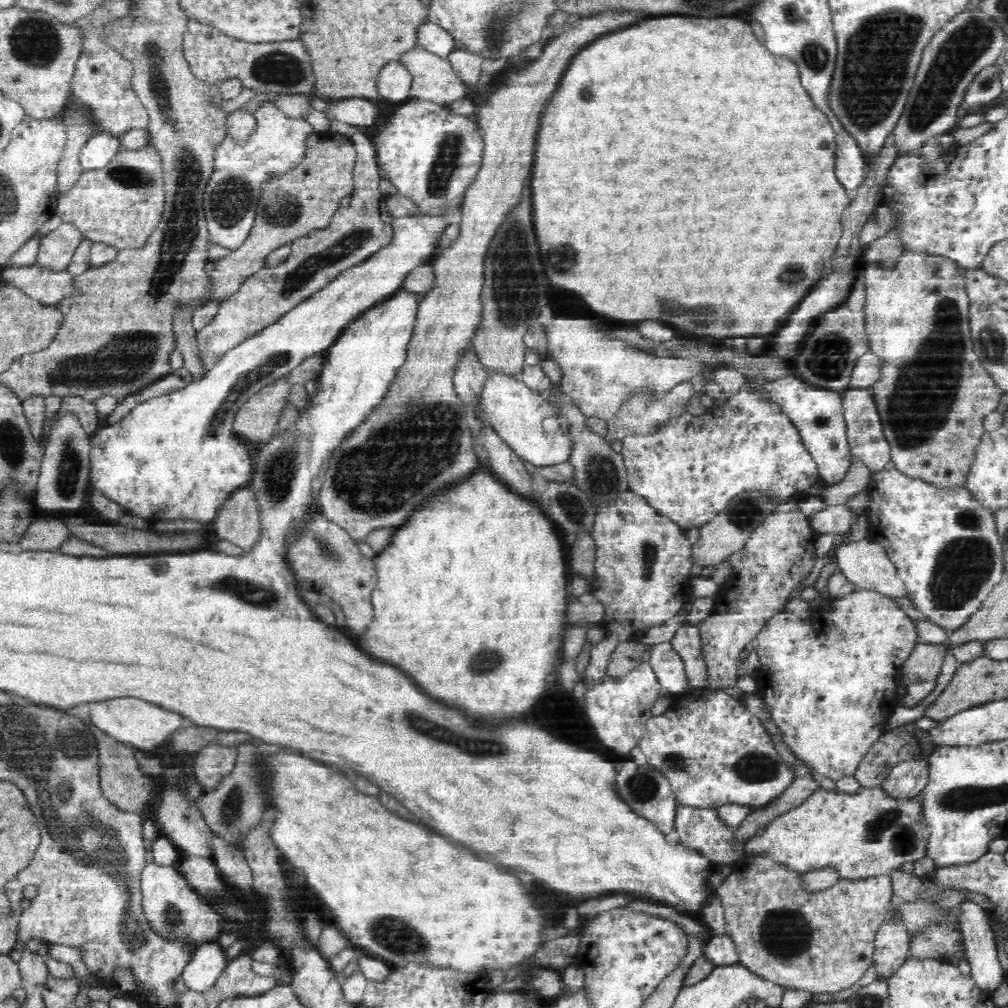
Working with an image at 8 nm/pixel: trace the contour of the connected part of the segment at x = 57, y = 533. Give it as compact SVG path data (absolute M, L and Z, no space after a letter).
M52 517L34 518L25 534L18 540L24 552L56 551L62 541L69 538L68 529L63 522Z

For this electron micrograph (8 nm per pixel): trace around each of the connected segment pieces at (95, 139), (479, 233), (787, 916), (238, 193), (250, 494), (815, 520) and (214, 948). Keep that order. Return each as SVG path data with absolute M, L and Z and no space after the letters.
M92 135L80 152L78 163L82 172L100 170L108 166L122 151L119 138L106 135Z
M606 12L604 15L592 16L592 18L583 17L581 21L574 23L572 29L567 33L562 33L561 36L551 37L547 43L545 43L542 49L538 50L538 54L534 55L534 58L529 62L522 65L519 65L519 77L514 83L503 82L503 85L490 96L487 100L486 106L477 107L475 112L479 114L478 120L479 125L486 140L486 150L484 153L482 168L480 169L478 178L474 181L474 184L469 188L468 194L465 196L465 201L461 206L461 214L459 216L460 221L460 231L459 236L455 242L452 243L452 246L449 249L443 250L440 255L436 256L437 261L435 262L435 271L436 271L436 290L432 294L428 294L419 299L418 308L416 312L415 326L413 330L413 337L411 338L406 362L402 365L402 368L398 371L396 380L392 383L391 389L387 394L387 397L384 399L384 402L381 404L382 408L378 407L376 412L372 413L369 416L369 419L366 420L365 425L362 425L358 430L351 436L351 439L344 443L337 453L334 453L333 459L329 462L327 469L325 470L325 476L323 480L324 486L322 490L318 492L318 510L322 516L328 520L331 524L340 527L340 529L346 531L350 537L352 537L356 542L364 541L364 538L368 536L368 533L374 529L381 529L382 527L392 527L400 526L413 514L416 510L416 506L419 506L428 495L436 493L442 486L445 486L450 482L450 479L456 479L465 475L470 474L476 470L480 465L478 463L478 457L472 449L472 437L471 432L468 428L468 421L466 416L452 416L452 414L467 414L466 405L462 400L457 396L457 392L453 387L453 374L454 374L454 364L458 362L460 358L460 350L466 348L468 344L471 344L474 330L478 326L478 320L480 320L480 312L482 312L482 305L480 305L480 292L483 287L482 279L482 270L484 264L484 256L486 254L486 248L492 240L492 236L496 234L496 228L500 226L500 222L504 220L504 216L508 214L508 210L518 202L520 198L520 192L524 188L525 179L530 173L530 168L532 168L534 162L534 146L536 145L536 136L538 136L538 126L540 126L540 118L543 115L545 106L548 104L550 98L553 96L554 91L558 88L558 84L566 71L566 66L570 64L570 61L580 50L584 47L596 41L600 37L603 37L602 34L606 32L612 32L612 30L618 30L626 24L632 24L636 22L632 14L611 14L611 12Z
M746 856L735 861L732 874L716 889L724 905L725 934L731 936L740 955L739 965L747 972L786 989L809 996L812 993L838 994L852 988L870 968L873 942L888 915L893 896L888 875L865 881L838 881L828 890L808 895L798 885L798 873L782 869L768 859Z
M274 105L262 107L256 114L256 132L246 146L237 146L226 137L218 148L214 174L204 195L204 210L210 231L210 244L236 250L252 230L256 214L256 200L260 194L260 182L270 174L282 174L294 168L305 152L304 138L313 131L306 121L294 120L278 111Z
M247 485L240 486L229 496L227 502L222 504L218 517L210 527L212 539L230 541L245 551L248 550L258 540L258 534L260 534L258 510L254 492Z
M846 505L825 506L823 510L811 514L811 530L819 535L845 534L853 525L856 514Z
M202 943L192 950L182 981L188 989L206 991L217 982L226 969L225 949L218 943Z

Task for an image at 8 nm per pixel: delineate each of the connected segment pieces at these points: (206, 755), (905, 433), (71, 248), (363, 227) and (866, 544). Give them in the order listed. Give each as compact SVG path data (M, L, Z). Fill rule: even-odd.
M214 744L196 753L193 757L193 774L203 790L216 786L222 776L234 769L236 754L234 747L220 747Z
M903 253L896 268L891 271L878 266L868 264L864 266L864 284L866 285L866 303L864 304L864 328L868 337L869 351L878 356L882 361L881 377L871 389L875 394L875 401L882 419L883 431L891 446L891 460L895 462L895 468L903 472L907 477L920 479L938 489L962 490L965 489L968 477L971 475L974 461L977 457L978 447L983 441L987 431L984 428L984 417L996 410L998 401L1003 392L996 387L996 383L990 378L986 369L981 365L973 349L971 330L969 327L970 299L966 293L965 278L968 270L960 268L954 261L944 257L930 256L924 253Z
M62 222L56 230L41 238L37 264L52 270L64 270L70 264L82 237L82 231L76 225Z
M356 131L348 139L353 142L356 152L351 205L341 206L326 228L310 231L297 238L285 261L265 266L246 278L238 292L218 304L212 322L197 330L198 358L202 361L204 372L209 371L229 350L272 326L301 302L322 292L342 273L363 265L392 244L395 220L388 213L386 196L378 189L380 174L373 142L362 131Z
M868 538L840 545L836 551L836 571L856 589L879 592L886 596L905 596L898 573L884 548Z

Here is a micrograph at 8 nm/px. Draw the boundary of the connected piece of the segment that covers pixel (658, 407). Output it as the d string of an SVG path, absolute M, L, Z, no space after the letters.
M690 381L680 382L672 386L670 390L657 390L653 384L634 388L622 400L618 410L606 420L606 437L615 442L616 440L623 441L628 437L649 437L656 434L665 429L674 419L681 419L681 416L690 413L688 406L696 395L698 394Z

